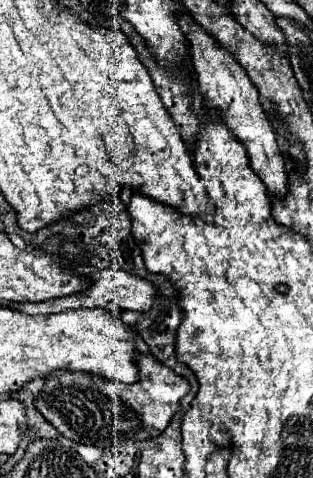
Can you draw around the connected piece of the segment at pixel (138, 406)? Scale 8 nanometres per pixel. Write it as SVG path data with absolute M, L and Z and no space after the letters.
M136 354L136 366L140 376L136 384L112 382L84 372L54 370L44 380L44 388L36 398L36 408L62 436L80 444L110 448L114 438L132 442L148 440L168 426L170 418L180 408L180 398L188 394L190 386L154 356Z

